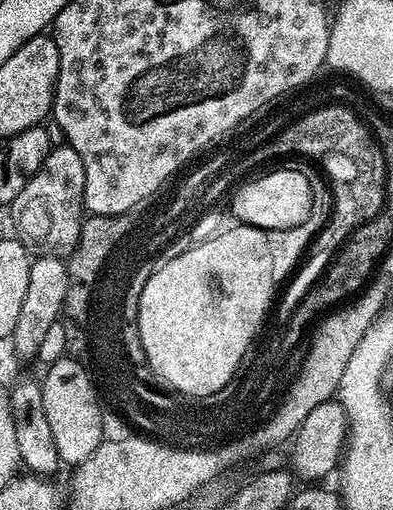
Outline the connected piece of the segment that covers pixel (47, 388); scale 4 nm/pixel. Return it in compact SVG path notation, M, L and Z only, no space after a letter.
M52 362L46 367L47 375L41 378L41 401L45 404L45 416L53 431L53 444L57 448L60 463L74 468L89 460L90 452L98 442L99 413L86 375L74 362Z

